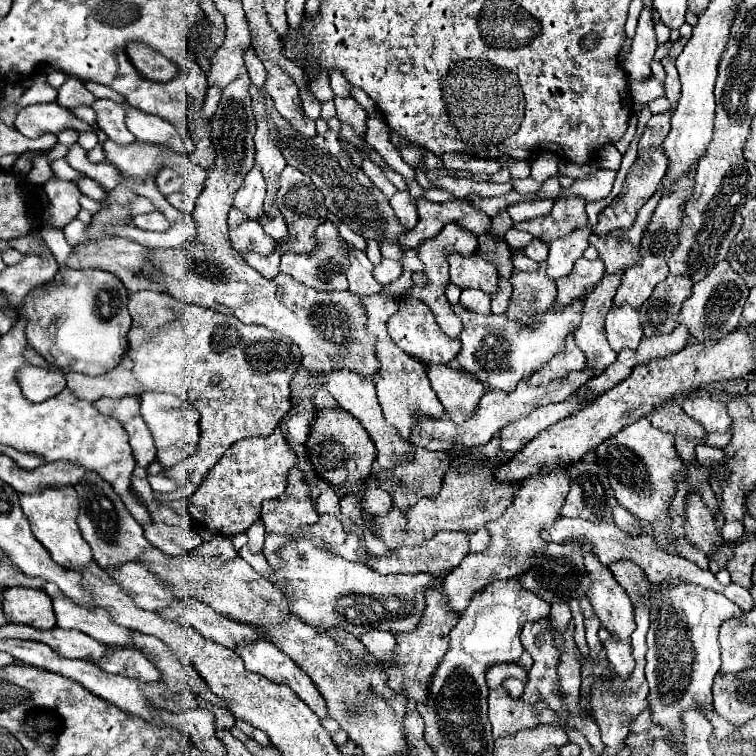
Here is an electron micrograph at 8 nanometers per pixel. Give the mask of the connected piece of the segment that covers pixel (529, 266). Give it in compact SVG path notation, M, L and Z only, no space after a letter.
M513 250L513 266L515 266L515 270L535 270L535 268L539 268L537 262L529 260L529 258L527 258L523 252L519 252L519 250Z

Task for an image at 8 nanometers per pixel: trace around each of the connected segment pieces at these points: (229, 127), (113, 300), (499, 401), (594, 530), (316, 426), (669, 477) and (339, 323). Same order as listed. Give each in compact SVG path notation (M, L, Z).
M243 74L239 76L237 80L233 80L221 94L221 102L217 106L217 112L215 116L211 118L211 142L213 142L213 148L217 152L217 158L215 158L215 164L211 168L207 168L207 180L205 180L205 188L203 192L199 194L197 198L197 204L195 204L195 212L191 213L191 216L195 218L201 218L201 216L207 216L207 212L213 212L215 216L223 216L223 212L229 212L231 204L233 204L233 198L235 198L235 192L239 188L243 188L243 180L245 176L249 174L249 170L253 168L253 162L255 162L255 146L253 146L253 134L255 134L255 118L253 118L253 110L251 110L251 98L249 98L249 76Z
M63 270L63 282L51 282L47 286L39 286L27 298L23 298L23 306L27 308L27 342L47 360L47 364L75 370L91 376L105 374L113 370L123 354L127 352L127 332L131 326L131 316L127 310L127 290L119 278L103 270Z
M585 368L579 372L571 372L571 376L565 376L563 380L553 380L547 386L531 386L529 380L521 380L513 392L499 392L499 390L489 390L481 396L477 410L465 424L455 424L449 418L439 418L439 420L427 420L423 424L417 424L413 428L411 444L421 446L427 450L451 450L453 446L462 445L465 447L477 447L485 445L493 434L497 434L503 426L507 426L511 420L517 420L521 416L527 416L531 410L535 410L539 404L551 404L551 402L563 402L567 396L571 396L577 388L581 388L587 380L595 376L595 368Z
M557 518L551 528L543 528L541 536L545 536L547 542L565 542L567 538L587 540L587 542L591 544L591 550L595 548L597 560L603 562L605 566L611 564L611 562L615 562L615 560L621 560L621 558L625 558L625 560L635 560L635 564L639 564L639 566L645 570L645 574L647 574L647 578L649 578L651 584L669 584L669 586L675 586L675 584L681 584L681 582L683 582L683 584L699 584L699 586L703 586L703 588L709 588L709 590L713 590L713 592L719 592L719 594L727 596L731 602L735 602L739 608L743 608L743 610L747 610L747 612L749 612L751 606L755 606L753 596L751 596L751 592L749 592L747 588L741 588L741 586L737 586L737 584L721 586L713 572L701 570L695 562L689 562L689 560L685 560L685 558L669 556L669 554L661 552L661 550L655 546L655 540L653 540L649 534L641 534L641 536L637 536L637 538L631 538L631 536L627 538L627 534L625 534L623 530L619 530L617 526L605 524L605 522L593 524L593 522L579 520L579 518Z
M321 408L313 422L307 440L307 450L317 472L331 484L345 488L347 492L361 492L361 484L371 476L371 464L375 460L375 446L365 428L343 408Z
M639 418L631 426L599 444L595 450L597 464L607 470L611 488L615 490L617 502L635 514L643 522L667 520L669 500L675 494L675 478L685 470L675 450L675 440L667 432L659 432L647 418Z
M195 223L195 230L193 230L193 234L191 234L191 240L187 240L187 242L193 241L194 239L195 242L193 242L193 244L187 244L187 246L183 246L183 248L175 248L175 250L173 250L173 248L159 248L159 250L153 252L153 254L155 254L155 256L153 256L153 258L155 258L155 264L159 266L155 278L159 278L159 284L163 284L163 286L167 286L167 288L169 288L167 280L171 280L171 288L167 290L171 296L175 296L177 300L183 300L183 302L193 302L193 304L199 304L199 306L205 306L205 308L221 310L223 314L233 314L233 316L237 316L243 324L263 324L265 328L275 330L275 332L279 332L279 334L291 338L291 340L301 348L301 354L303 354L301 364L303 364L311 374L325 374L325 372L333 370L335 366L353 370L353 372L357 372L357 374L361 374L361 376L365 376L365 378L371 378L371 376L377 372L379 364L377 364L377 358L375 358L375 336L371 336L371 334L365 330L365 310L363 310L361 298L359 298L357 294L351 294L349 290L343 290L343 292L317 292L317 290L313 290L313 288L303 286L301 282L293 280L293 278L287 276L287 274L277 274L273 280L265 280L257 270L253 270L251 266L245 264L245 260L241 258L239 252L235 252L235 250L231 248L231 244L229 244L229 234L227 234L227 224L223 224L223 228L203 228L203 232L197 232Z

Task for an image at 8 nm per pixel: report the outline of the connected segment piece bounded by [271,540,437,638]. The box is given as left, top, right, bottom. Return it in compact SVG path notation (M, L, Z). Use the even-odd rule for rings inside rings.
M307 540L291 542L283 552L283 568L273 570L271 582L291 600L289 612L317 628L343 628L353 636L369 630L409 632L417 628L425 608L425 590L435 588L437 578L429 574L383 576L361 562L349 562L325 550L317 550ZM287 582L289 590L283 590Z

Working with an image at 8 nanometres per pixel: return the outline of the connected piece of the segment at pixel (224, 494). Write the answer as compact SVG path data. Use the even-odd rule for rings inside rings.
M279 428L271 436L239 440L227 454L209 470L191 502L169 502L167 506L175 512L193 508L193 518L209 528L214 535L233 536L249 530L261 518L261 504L283 494L287 472L297 466L297 456L285 442Z

